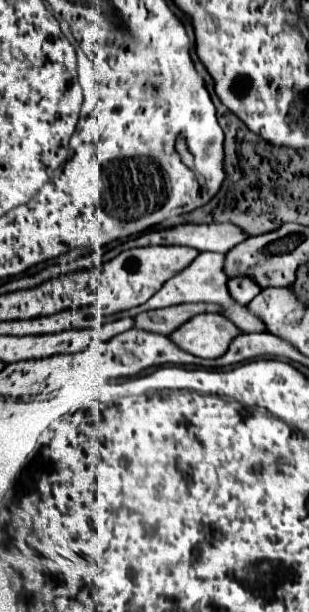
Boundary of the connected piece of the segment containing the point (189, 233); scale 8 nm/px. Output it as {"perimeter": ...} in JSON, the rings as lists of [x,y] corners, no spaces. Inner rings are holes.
{"perimeter":[[[181,224],[175,228],[167,228],[167,230],[157,230],[157,232],[145,232],[143,236],[129,240],[129,248],[137,248],[137,246],[151,246],[151,244],[179,244],[179,246],[191,246],[197,248],[201,252],[209,250],[209,252],[221,252],[227,254],[233,246],[237,246],[239,242],[247,240],[249,234],[245,230],[241,230],[235,224]]]}

